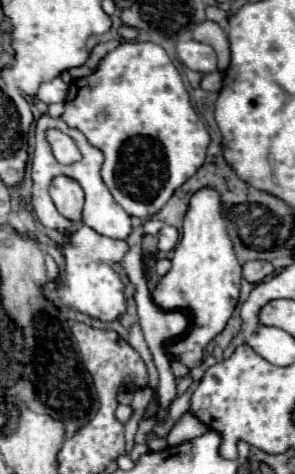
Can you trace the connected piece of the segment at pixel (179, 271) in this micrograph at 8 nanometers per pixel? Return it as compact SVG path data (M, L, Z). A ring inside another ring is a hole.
M201 188L191 196L183 220L183 238L173 252L173 266L153 290L153 300L157 306L191 314L191 330L181 340L169 346L169 352L187 368L201 364L205 346L225 328L231 312L237 306L241 290L241 264L227 234L221 206L221 196L213 188Z

